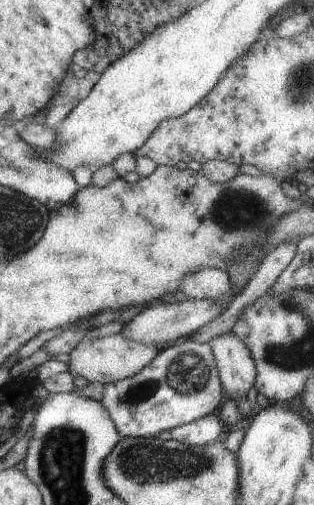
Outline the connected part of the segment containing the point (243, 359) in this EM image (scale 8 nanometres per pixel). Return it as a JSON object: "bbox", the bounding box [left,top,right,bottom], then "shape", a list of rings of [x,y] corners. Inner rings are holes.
{"bbox":[210,331,257,401],"shape":[[[231,331],[214,338],[210,346],[225,399],[237,401],[238,398],[247,396],[254,386],[257,372],[246,344]]]}

